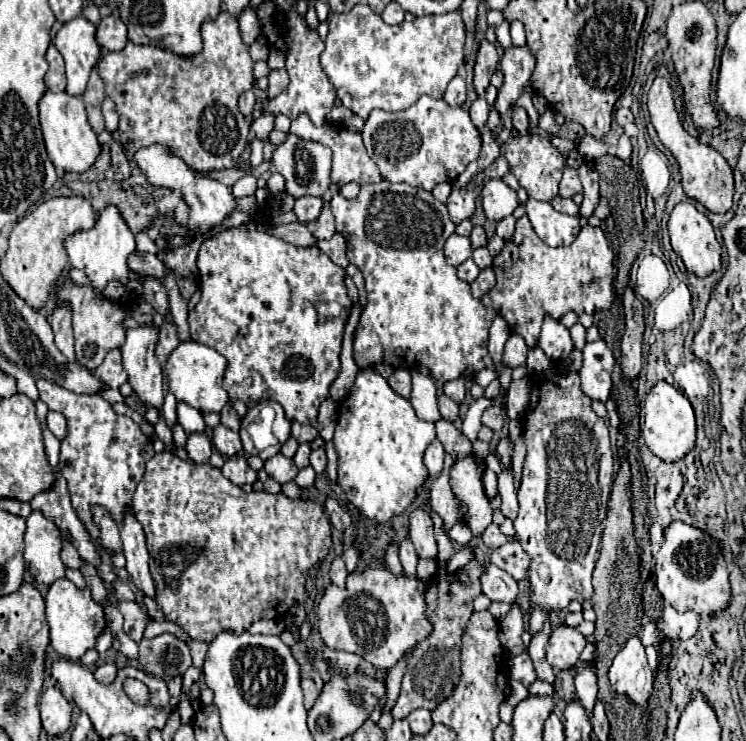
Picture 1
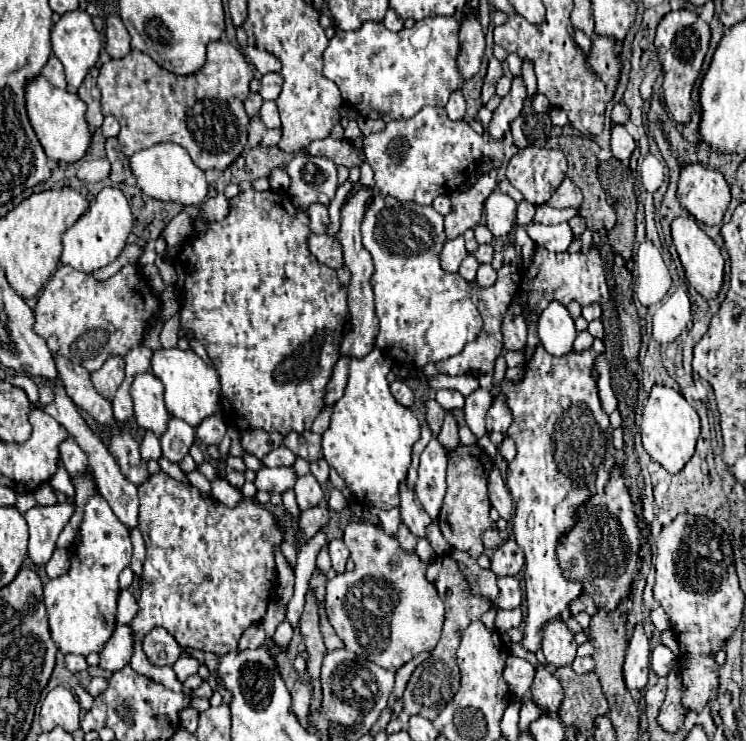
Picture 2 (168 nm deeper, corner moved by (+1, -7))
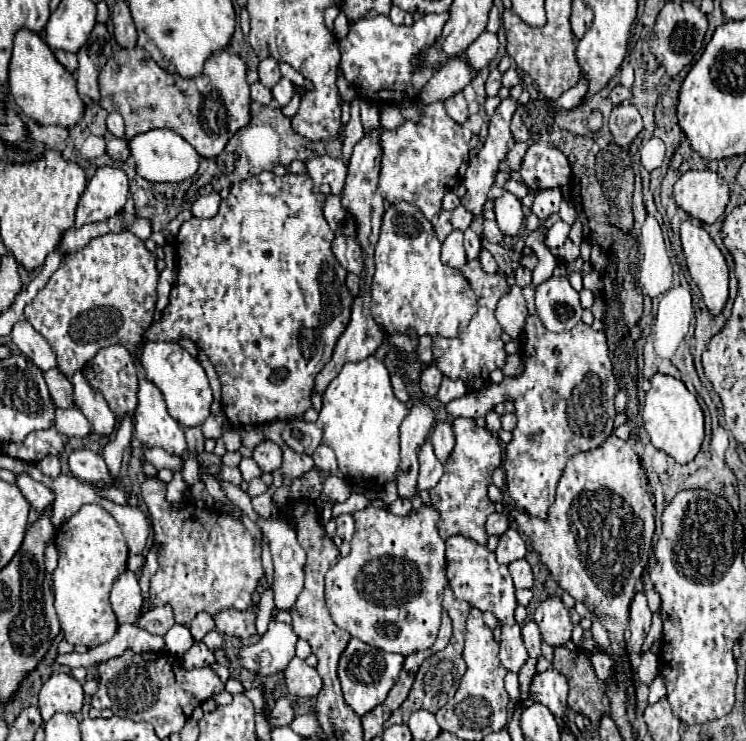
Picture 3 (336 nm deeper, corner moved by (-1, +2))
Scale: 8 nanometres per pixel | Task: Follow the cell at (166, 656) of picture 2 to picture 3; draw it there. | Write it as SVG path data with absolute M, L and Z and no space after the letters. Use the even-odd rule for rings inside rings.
M163 606L163 608L153 608L149 610L147 614L143 614L137 624L141 628L145 628L149 634L159 634L159 636L165 636L165 632L175 624L173 620L173 612L169 606Z

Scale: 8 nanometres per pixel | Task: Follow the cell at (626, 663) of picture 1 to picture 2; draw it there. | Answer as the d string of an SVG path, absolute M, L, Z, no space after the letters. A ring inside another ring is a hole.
M637 623L633 637L629 639L625 665L623 665L627 689L641 691L647 685L647 673L649 673L649 641L643 631L643 625Z

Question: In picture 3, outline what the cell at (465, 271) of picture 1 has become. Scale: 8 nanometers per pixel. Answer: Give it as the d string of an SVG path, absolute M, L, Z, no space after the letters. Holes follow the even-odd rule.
M471 228L465 230L465 250L467 250L467 260L475 260L475 258L479 258L481 242L479 242L479 236L477 236Z

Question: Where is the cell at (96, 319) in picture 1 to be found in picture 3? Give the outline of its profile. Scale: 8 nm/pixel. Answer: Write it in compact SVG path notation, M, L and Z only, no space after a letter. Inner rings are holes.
M129 230L109 232L105 236L93 238L81 250L65 256L57 272L47 280L45 288L41 288L35 300L25 306L25 318L57 354L59 370L63 374L77 372L101 348L121 344L129 352L135 350L143 330L153 322L153 312L157 304L157 282L159 270L155 266L155 256L145 248L145 244Z

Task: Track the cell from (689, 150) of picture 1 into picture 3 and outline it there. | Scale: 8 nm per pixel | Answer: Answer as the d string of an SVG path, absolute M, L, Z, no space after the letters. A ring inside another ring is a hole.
M689 170L675 182L673 198L691 218L713 224L729 202L727 180L713 170Z

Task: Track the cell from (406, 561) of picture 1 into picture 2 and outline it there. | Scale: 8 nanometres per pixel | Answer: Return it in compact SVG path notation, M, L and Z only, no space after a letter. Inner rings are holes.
M399 523L399 529L397 529L397 539L399 539L399 543L403 545L403 549L415 549L415 543L417 543L417 539L415 539L415 535L405 527L405 523Z

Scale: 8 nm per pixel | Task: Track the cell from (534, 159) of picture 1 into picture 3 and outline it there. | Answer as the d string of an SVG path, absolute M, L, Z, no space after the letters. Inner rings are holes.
M535 142L527 148L519 174L531 190L559 188L571 180L571 166L559 148Z

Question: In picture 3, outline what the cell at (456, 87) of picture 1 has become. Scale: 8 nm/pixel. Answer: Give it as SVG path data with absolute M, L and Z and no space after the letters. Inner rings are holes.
M457 92L457 96L451 96L449 100L445 100L445 108L447 108L447 114L449 114L455 122L459 122L459 124L467 122L469 112L467 112L467 102L465 102L465 98L463 98L463 92Z

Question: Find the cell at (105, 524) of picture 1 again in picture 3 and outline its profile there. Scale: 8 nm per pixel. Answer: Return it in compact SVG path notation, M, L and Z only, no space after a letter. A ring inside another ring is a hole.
M83 504L55 536L59 564L53 572L55 610L61 622L65 640L73 646L83 644L95 648L113 638L117 618L109 602L113 582L127 570L127 542L121 526L101 504Z

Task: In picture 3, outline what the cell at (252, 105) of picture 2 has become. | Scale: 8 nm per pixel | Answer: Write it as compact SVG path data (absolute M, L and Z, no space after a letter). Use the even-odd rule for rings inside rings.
M255 82L255 84L251 84L251 100L259 102L263 106L269 106L271 104L271 90L267 86L263 86L261 82Z

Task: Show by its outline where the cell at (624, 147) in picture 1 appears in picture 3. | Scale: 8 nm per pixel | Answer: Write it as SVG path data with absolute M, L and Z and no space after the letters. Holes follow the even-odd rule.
M623 102L621 106L613 108L613 112L609 116L609 128L611 128L615 144L629 150L629 144L637 138L637 134L643 128L641 114L637 112L637 108L633 104Z

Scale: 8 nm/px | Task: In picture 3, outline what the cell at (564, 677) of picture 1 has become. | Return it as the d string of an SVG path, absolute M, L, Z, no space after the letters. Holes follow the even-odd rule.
M555 648L553 668L561 672L569 682L569 708L577 714L583 714L593 724L601 720L603 714L609 714L609 700L605 696L605 684L595 676L595 670L589 662L585 650L567 650Z

